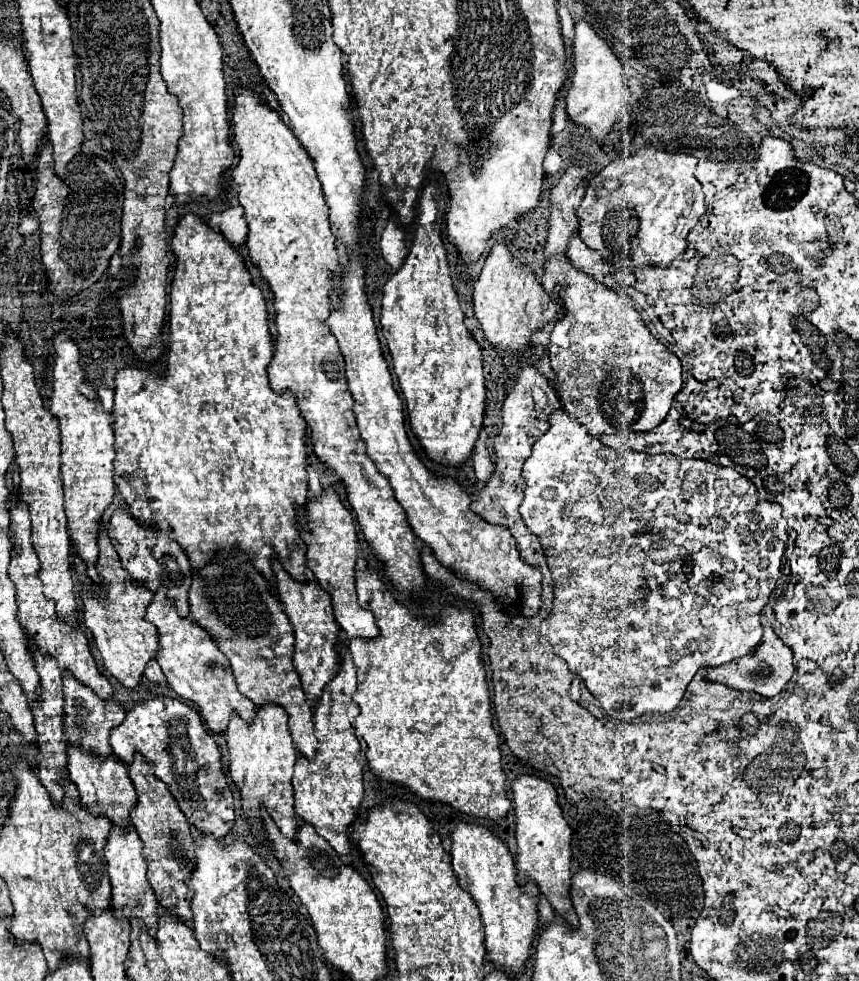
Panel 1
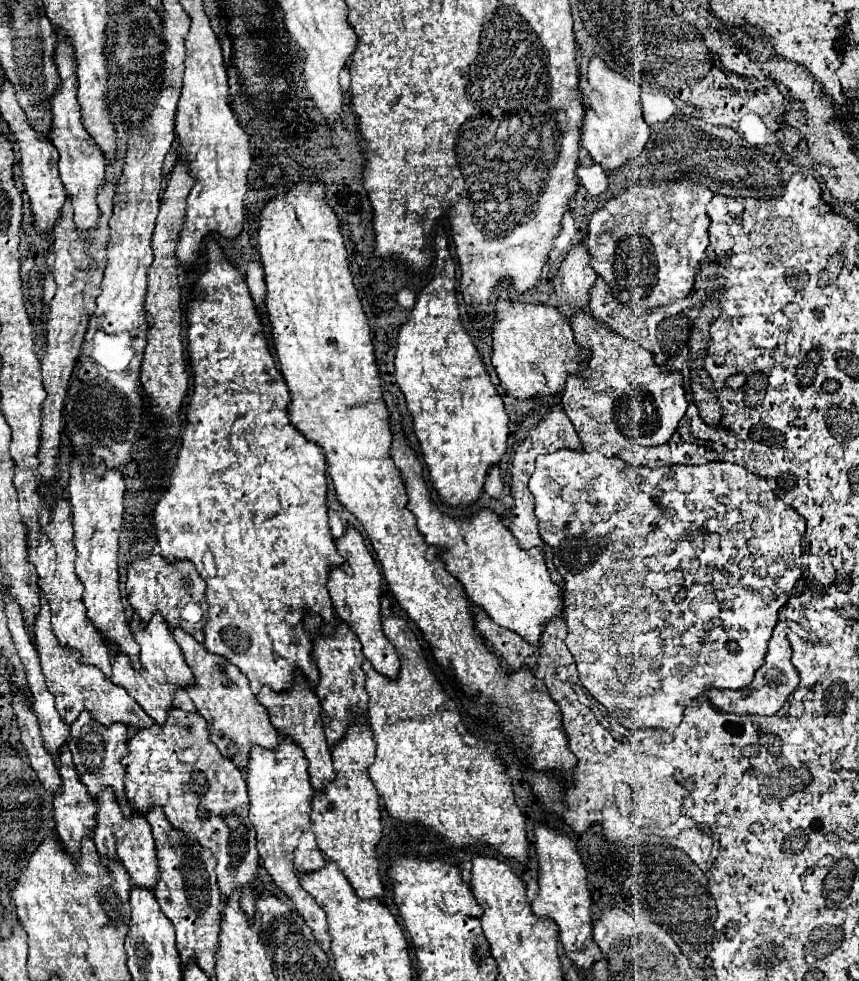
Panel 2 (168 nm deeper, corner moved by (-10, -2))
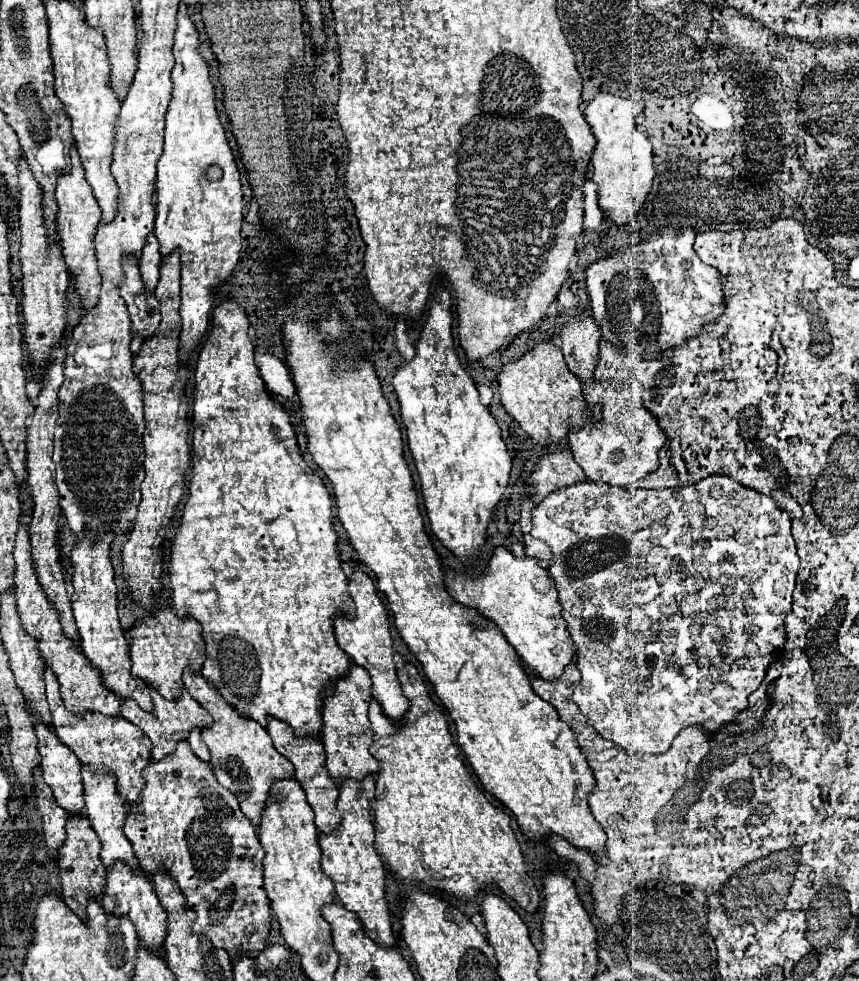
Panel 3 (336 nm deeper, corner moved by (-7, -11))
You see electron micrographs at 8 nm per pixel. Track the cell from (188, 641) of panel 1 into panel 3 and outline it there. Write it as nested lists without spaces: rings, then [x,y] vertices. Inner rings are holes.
[[[187,667],[183,673],[183,683],[187,691],[193,695],[193,699],[197,699],[213,717],[213,725],[201,731],[201,739],[211,751],[211,765],[217,781],[237,797],[241,811],[249,815],[251,823],[257,825],[261,819],[261,811],[265,807],[265,799],[269,795],[271,781],[293,777],[293,765],[289,763],[289,759],[277,753],[267,729],[261,727],[251,717],[239,713],[231,703],[227,703],[223,695],[219,695],[217,687],[209,683],[207,677],[203,677],[201,673],[193,673]]]

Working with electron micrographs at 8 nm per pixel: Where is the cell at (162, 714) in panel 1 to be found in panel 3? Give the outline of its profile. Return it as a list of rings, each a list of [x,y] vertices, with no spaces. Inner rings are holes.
[[[181,739],[175,751],[161,761],[149,759],[143,769],[143,779],[145,783],[139,793],[141,801],[137,805],[129,805],[125,819],[125,835],[133,845],[141,869],[147,875],[153,875],[157,867],[165,867],[175,877],[179,889],[197,911],[193,931],[205,931],[211,943],[215,947],[223,947],[231,957],[241,951],[255,955],[267,943],[271,929],[271,907],[263,889],[263,847],[253,823],[243,815],[231,791],[217,783],[213,767],[193,753],[187,739]]]

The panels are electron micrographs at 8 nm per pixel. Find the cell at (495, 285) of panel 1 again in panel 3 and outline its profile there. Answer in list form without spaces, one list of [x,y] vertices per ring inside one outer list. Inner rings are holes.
[[[543,339],[527,349],[517,361],[501,367],[497,377],[501,405],[521,425],[521,429],[541,445],[557,443],[567,437],[569,427],[579,427],[587,419],[587,403],[577,375],[573,375],[555,339]]]

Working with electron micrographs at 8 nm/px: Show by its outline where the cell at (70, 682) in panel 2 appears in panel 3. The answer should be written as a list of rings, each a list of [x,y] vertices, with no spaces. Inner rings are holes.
[[[47,667],[45,671],[45,687],[47,687],[47,701],[53,715],[53,727],[61,743],[69,745],[73,753],[79,757],[81,763],[89,763],[95,771],[107,771],[117,775],[117,789],[127,803],[135,803],[141,791],[141,771],[151,757],[151,743],[149,737],[125,717],[107,717],[97,711],[83,711],[73,713],[65,707],[59,695],[59,681],[55,673]]]

